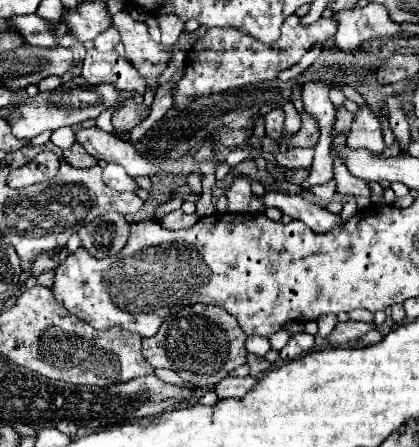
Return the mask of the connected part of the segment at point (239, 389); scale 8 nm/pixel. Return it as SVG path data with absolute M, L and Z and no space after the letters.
M247 375L247 377L225 377L221 383L217 383L215 393L221 399L241 397L241 395L247 395L255 385L257 385L257 379L251 375Z

